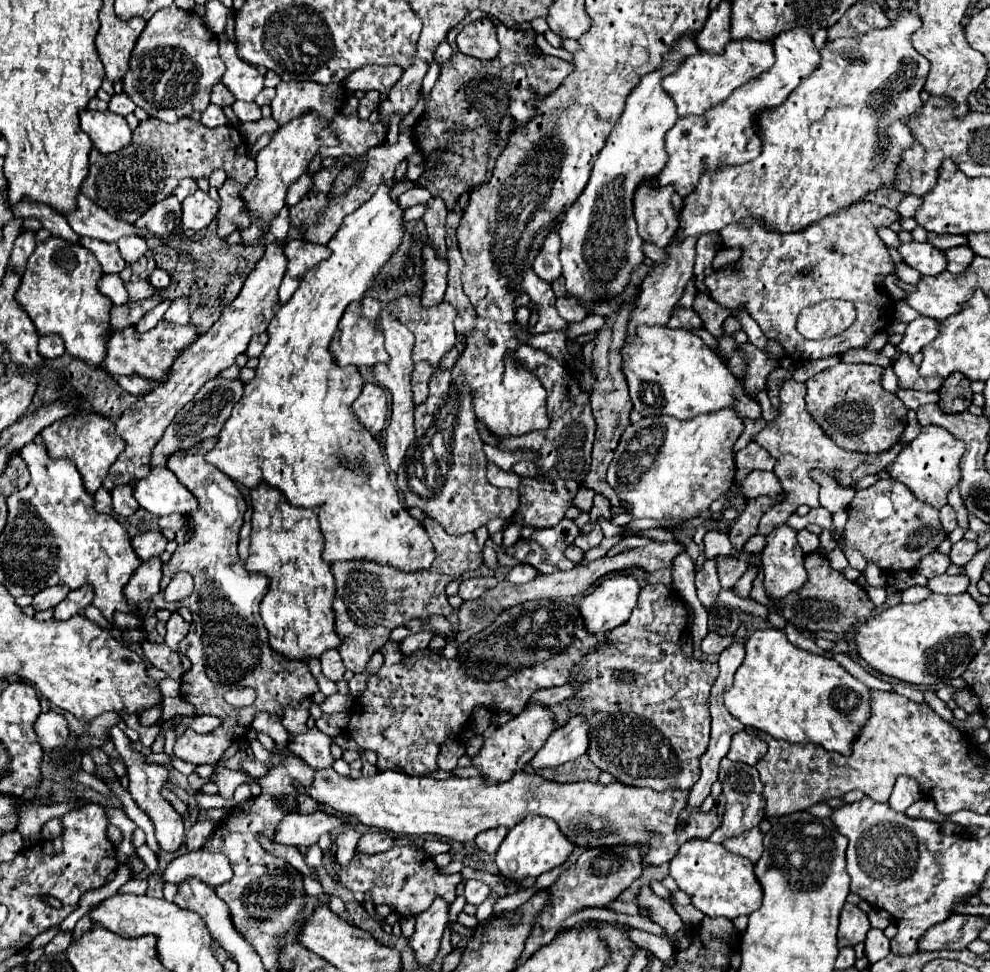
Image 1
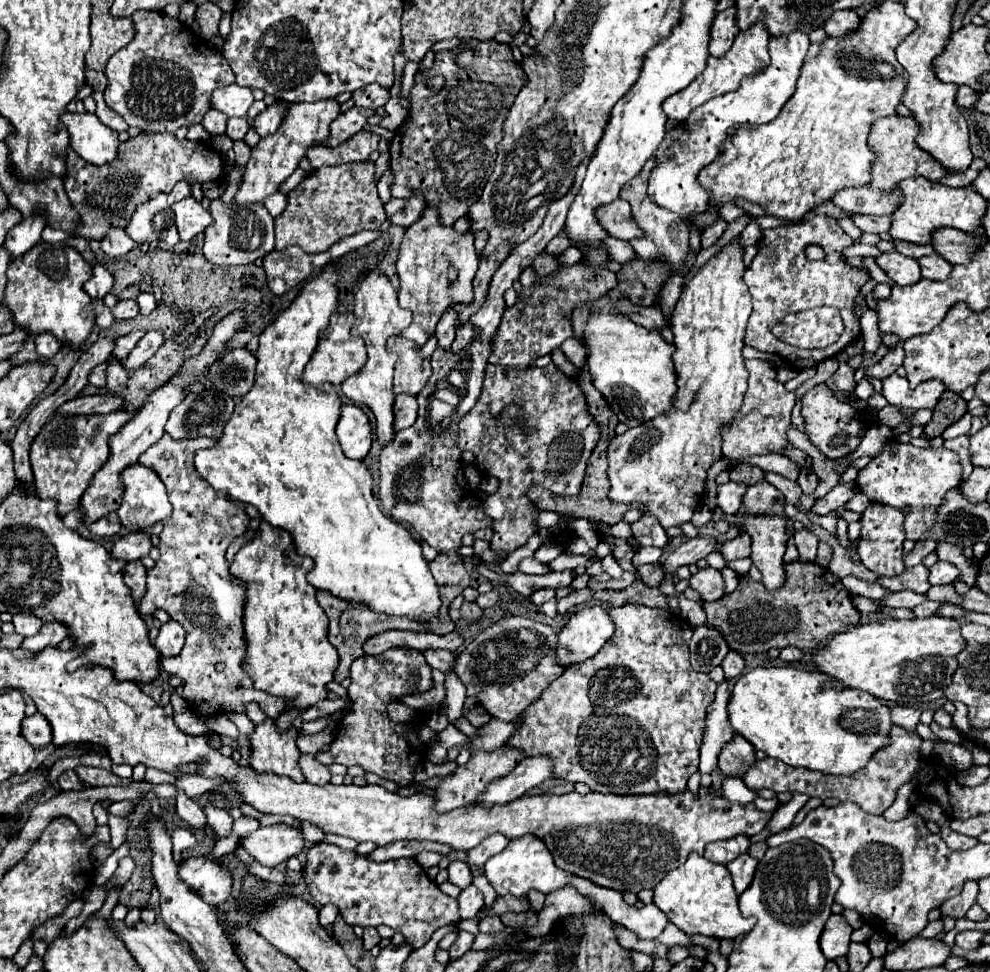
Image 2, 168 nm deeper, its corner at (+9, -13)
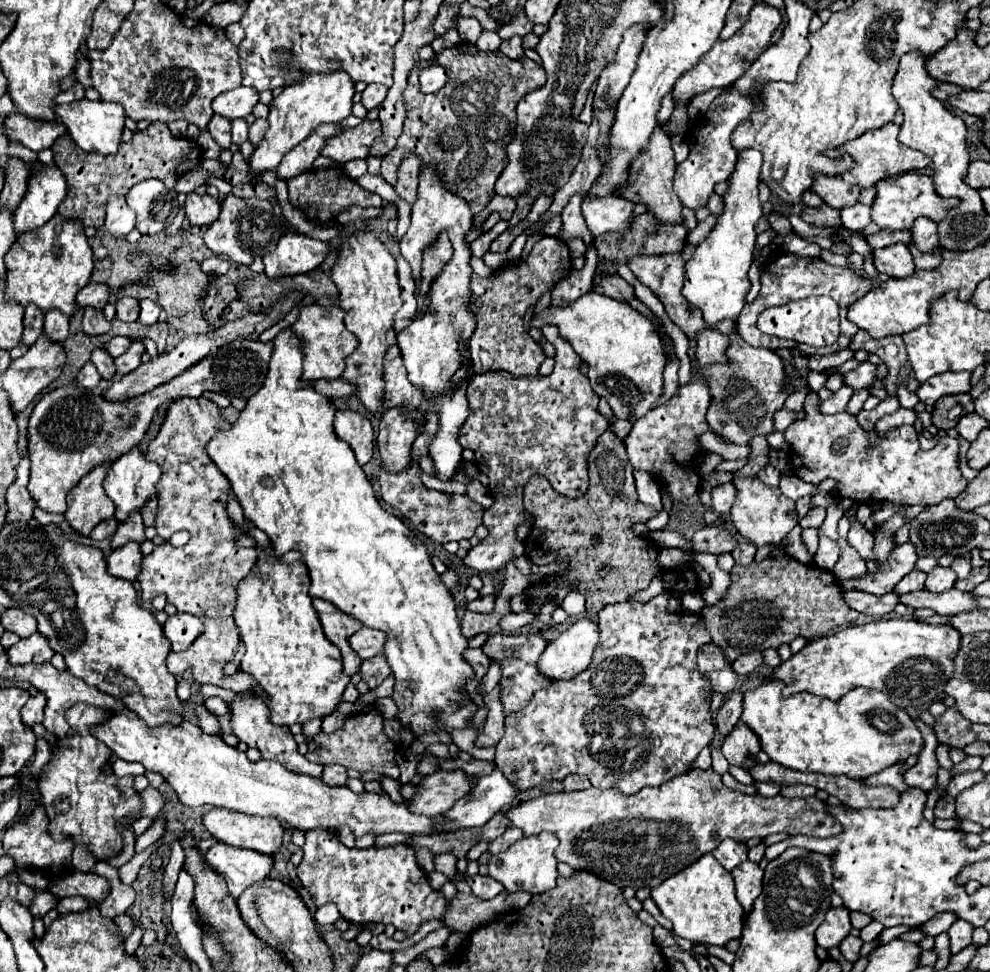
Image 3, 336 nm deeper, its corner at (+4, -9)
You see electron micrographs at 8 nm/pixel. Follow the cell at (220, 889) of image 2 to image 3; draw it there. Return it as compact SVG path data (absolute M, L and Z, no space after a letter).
M216 842L204 856L206 864L218 872L234 898L238 898L250 884L260 882L272 870L272 856L264 856L256 850L244 850Z

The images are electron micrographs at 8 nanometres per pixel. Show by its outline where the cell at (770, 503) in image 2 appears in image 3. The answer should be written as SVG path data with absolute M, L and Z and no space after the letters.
M764 466L760 472L758 472L758 478L770 486L770 488L776 488L780 484L780 472L774 468L774 466Z

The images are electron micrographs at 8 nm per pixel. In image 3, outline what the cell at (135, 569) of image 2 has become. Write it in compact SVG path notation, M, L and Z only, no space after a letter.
M130 542L108 556L108 572L116 578L124 578L130 582L136 582L136 576L140 576L140 564L142 552L136 542Z

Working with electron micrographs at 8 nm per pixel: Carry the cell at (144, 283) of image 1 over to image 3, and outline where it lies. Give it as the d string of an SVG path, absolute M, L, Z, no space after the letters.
M120 298L116 302L116 316L122 322L136 322L138 314L140 314L140 306L136 298Z

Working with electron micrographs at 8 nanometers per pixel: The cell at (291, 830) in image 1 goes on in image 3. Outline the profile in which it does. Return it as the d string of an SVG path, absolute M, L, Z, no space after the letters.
M212 808L204 816L206 830L224 844L250 848L274 856L282 848L284 828L276 818L244 816L226 808Z

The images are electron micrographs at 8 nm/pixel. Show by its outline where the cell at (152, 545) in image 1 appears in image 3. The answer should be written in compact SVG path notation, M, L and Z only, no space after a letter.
M134 512L126 522L120 522L120 524L118 524L116 534L112 536L112 548L114 548L114 550L116 550L116 548L122 548L122 546L128 544L128 542L138 542L138 544L146 542L144 530L146 530L146 526L144 526L144 522L142 522L142 516L140 516L138 512Z

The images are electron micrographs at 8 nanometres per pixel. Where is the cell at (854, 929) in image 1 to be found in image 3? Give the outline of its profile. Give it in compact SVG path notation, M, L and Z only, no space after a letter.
M830 908L826 920L816 930L816 942L822 948L836 948L850 934L850 916L848 908Z

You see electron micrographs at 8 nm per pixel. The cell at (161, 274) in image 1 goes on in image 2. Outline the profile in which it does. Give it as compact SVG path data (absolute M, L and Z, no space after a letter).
M141 292L141 294L139 294L137 304L139 304L139 308L141 308L141 314L151 314L151 312L155 310L155 306L157 306L153 294L147 294L147 292Z

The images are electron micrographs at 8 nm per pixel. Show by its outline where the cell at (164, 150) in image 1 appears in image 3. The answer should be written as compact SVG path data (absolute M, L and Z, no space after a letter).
M154 122L146 130L136 130L130 142L120 144L116 156L80 152L80 148L72 144L72 138L68 134L60 136L60 140L52 144L52 152L54 166L60 168L68 182L68 196L60 204L58 214L66 220L78 220L84 226L94 226L98 230L104 226L104 204L108 202L108 196L126 196L134 184L148 178L158 178L162 184L166 184L166 188L174 188L180 176L194 168L202 168L204 160L202 150L194 140L172 136L168 126L162 122Z

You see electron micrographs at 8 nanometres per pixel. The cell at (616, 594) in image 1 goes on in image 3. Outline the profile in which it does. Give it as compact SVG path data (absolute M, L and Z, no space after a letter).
M578 618L568 630L548 644L538 668L552 680L570 680L588 668L598 644L598 624L592 618Z

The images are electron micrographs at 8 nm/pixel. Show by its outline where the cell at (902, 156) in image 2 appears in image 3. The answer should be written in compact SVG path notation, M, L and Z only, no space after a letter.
M888 122L882 128L864 132L860 138L850 140L842 148L830 150L828 156L836 158L836 156L842 156L842 152L848 152L856 160L856 166L850 172L844 172L840 176L816 176L814 186L812 186L812 190L818 196L822 196L826 200L826 204L830 204L832 208L838 208L838 210L844 206L854 206L858 202L862 188L870 188L890 174L930 166L930 160L926 160L926 156L922 152L916 152L916 150L898 142L898 124L894 124L894 122Z

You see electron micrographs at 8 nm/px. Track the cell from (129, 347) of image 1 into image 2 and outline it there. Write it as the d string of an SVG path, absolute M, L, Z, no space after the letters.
M107 364L95 366L95 368L89 372L89 384L93 384L95 388L103 388L103 386L105 386L105 366L107 366Z

